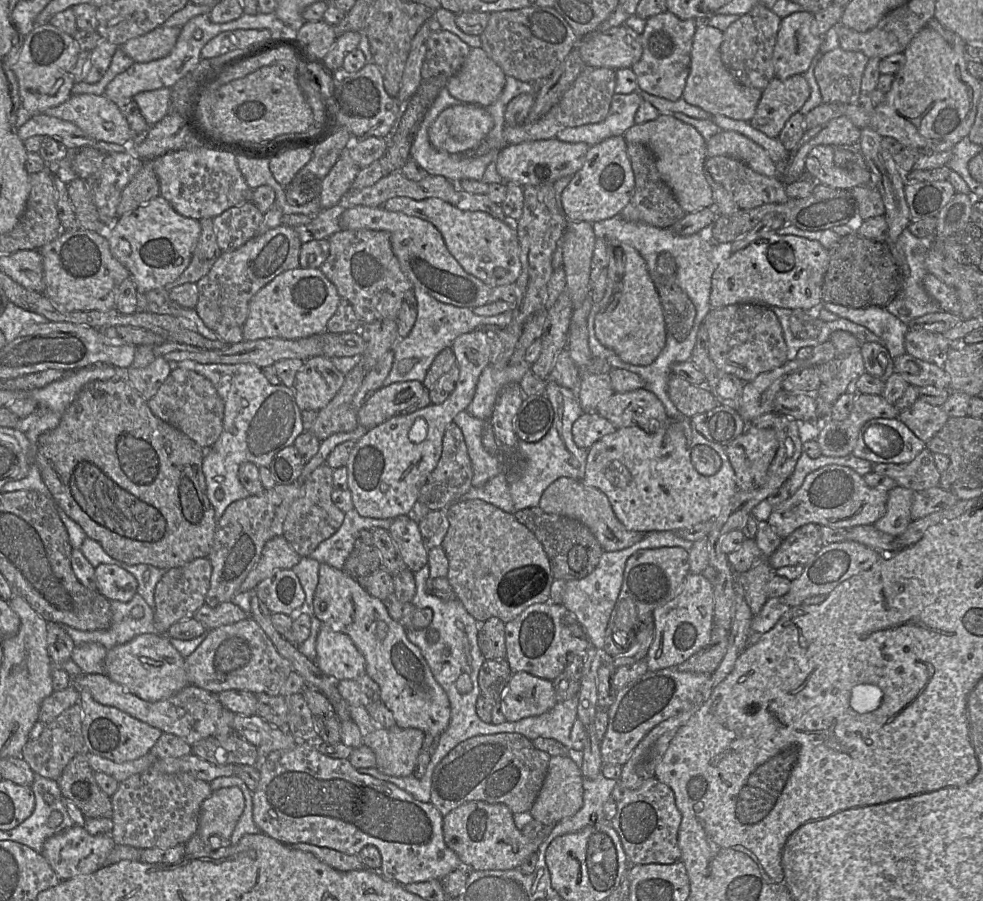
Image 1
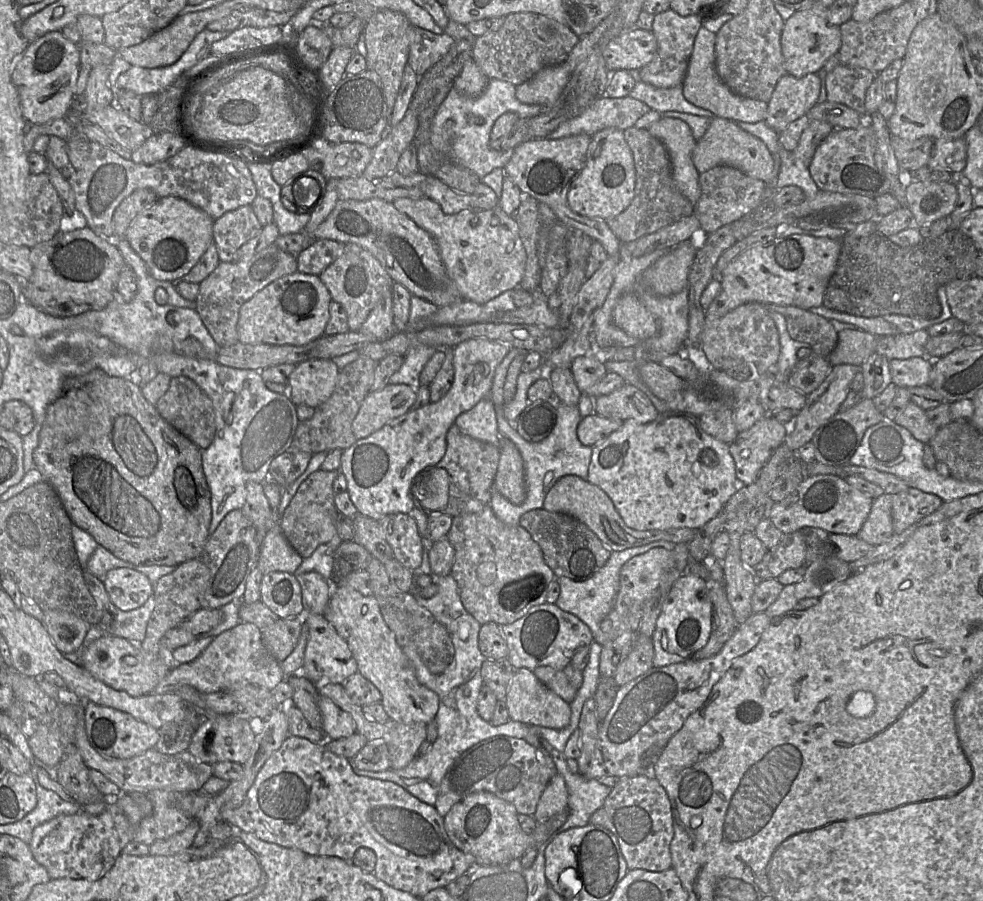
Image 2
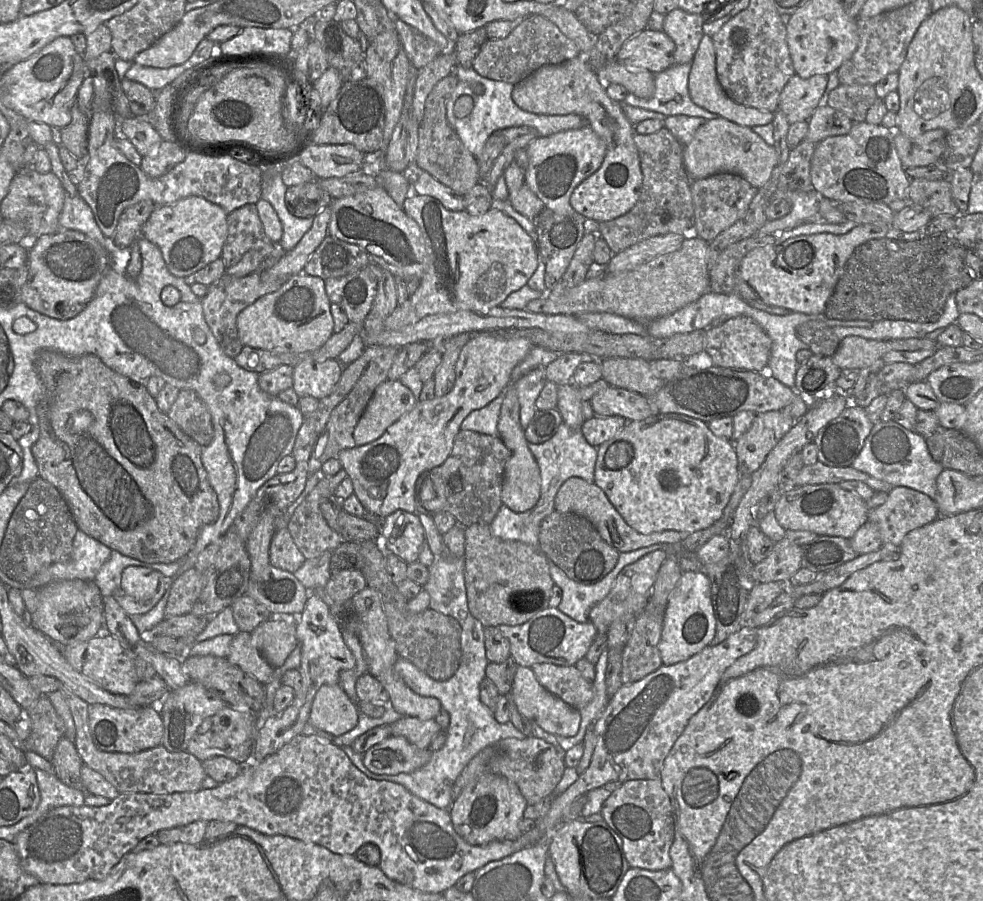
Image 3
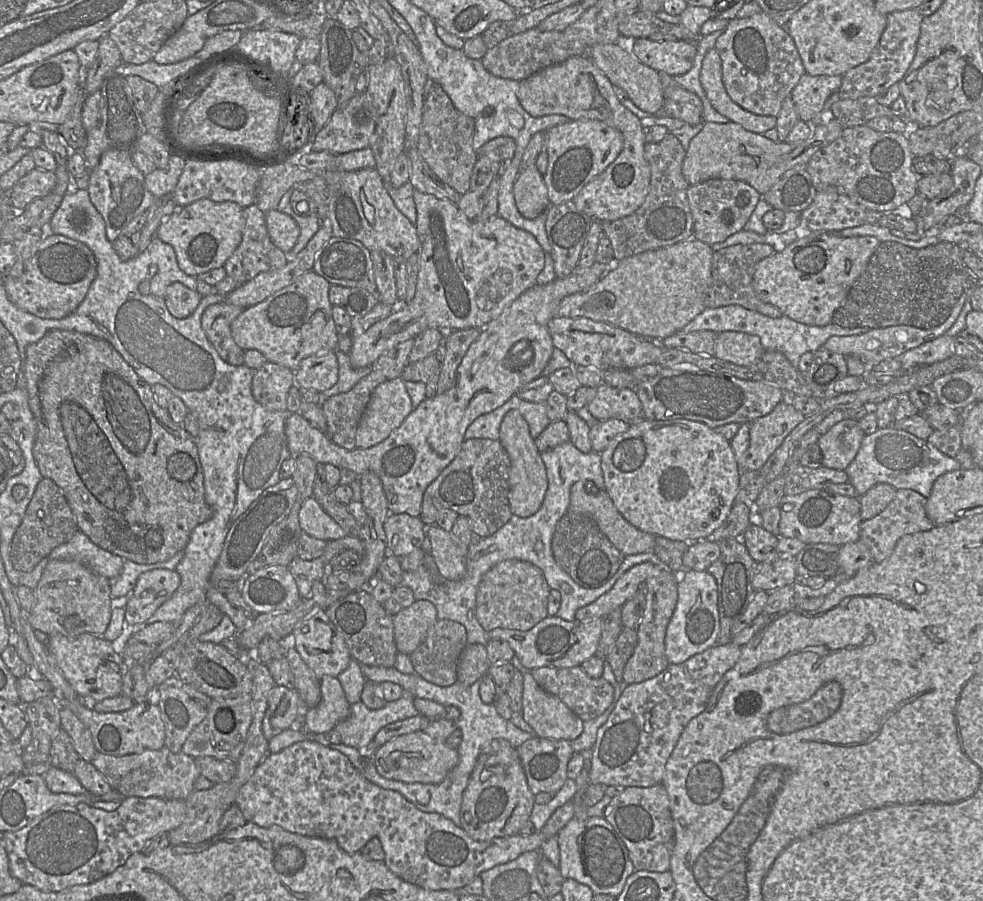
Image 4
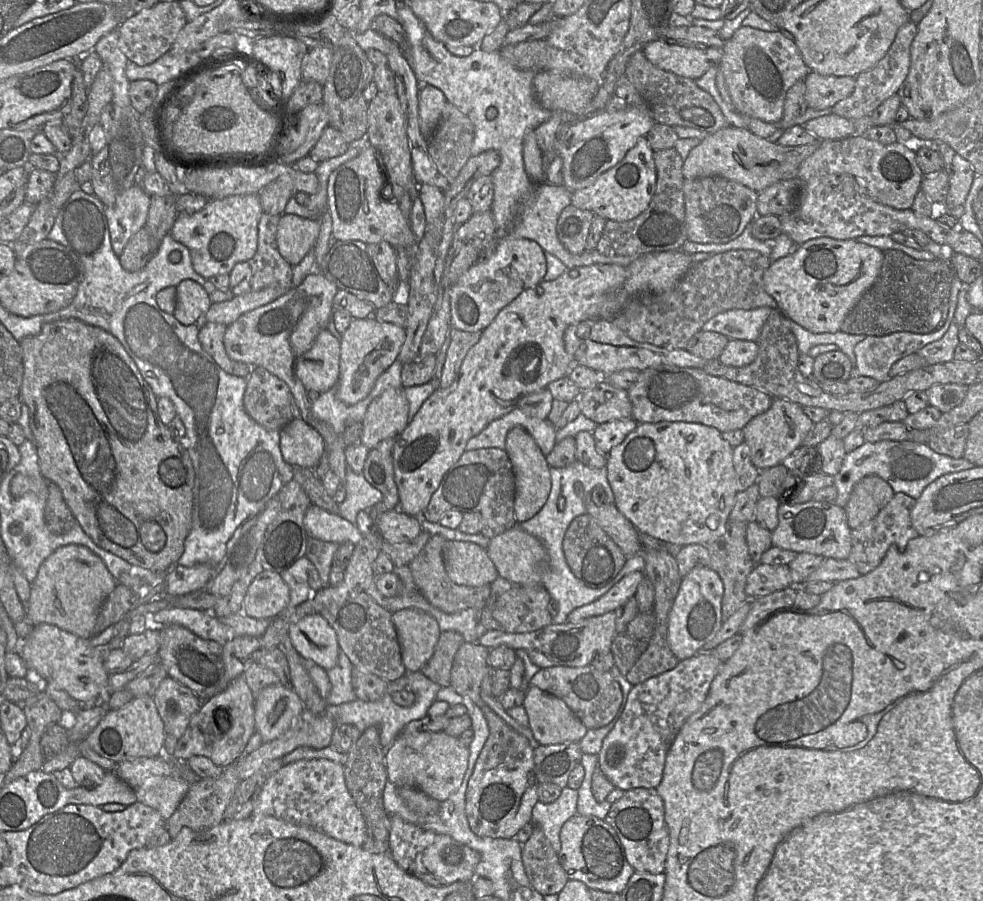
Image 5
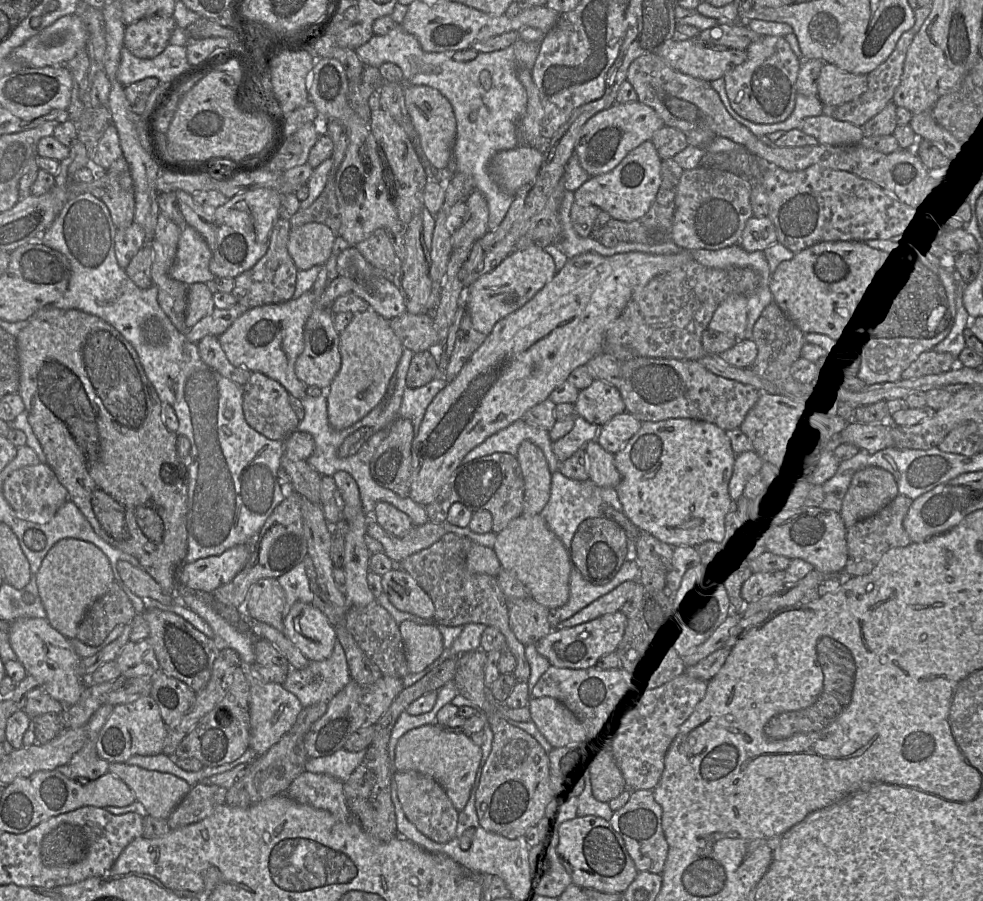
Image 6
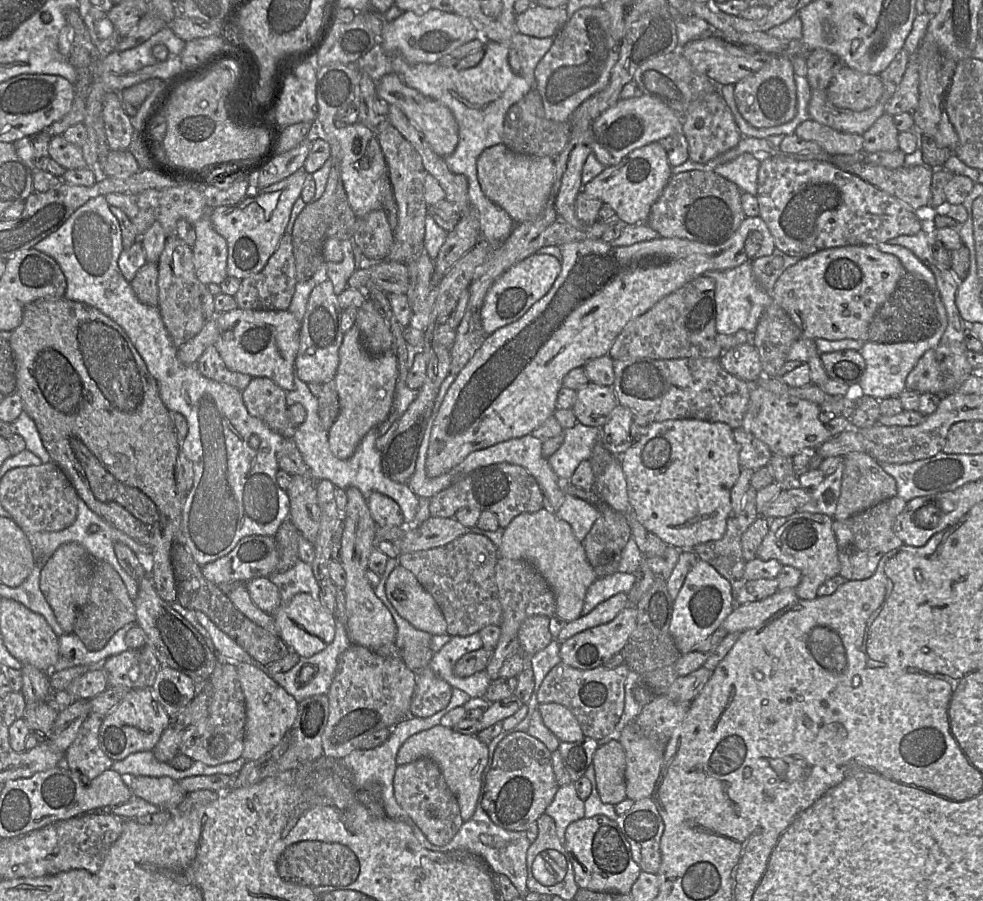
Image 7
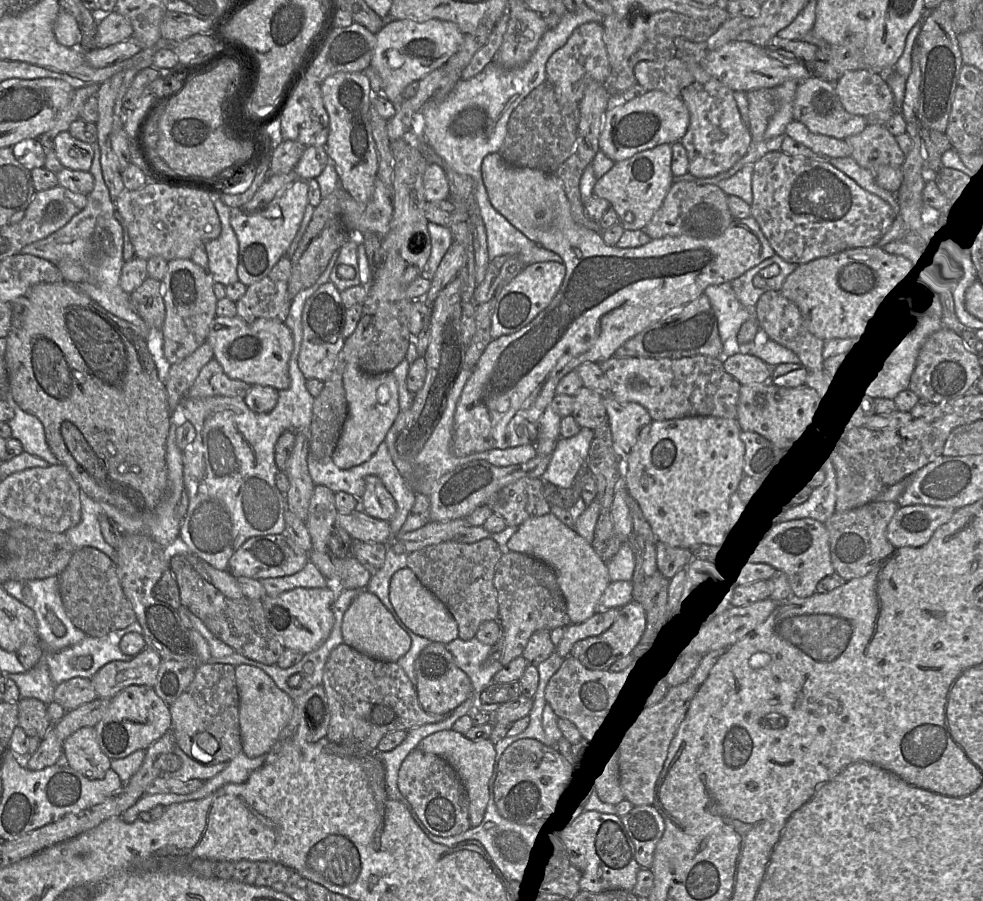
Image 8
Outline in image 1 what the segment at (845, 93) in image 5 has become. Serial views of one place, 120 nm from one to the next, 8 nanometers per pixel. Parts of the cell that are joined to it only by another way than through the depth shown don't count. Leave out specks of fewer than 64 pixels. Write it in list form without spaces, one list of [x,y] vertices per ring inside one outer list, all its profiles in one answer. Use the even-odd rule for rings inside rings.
[[[803,75],[772,79],[762,91],[750,125],[769,138],[777,138],[788,119],[808,100],[810,91]]]

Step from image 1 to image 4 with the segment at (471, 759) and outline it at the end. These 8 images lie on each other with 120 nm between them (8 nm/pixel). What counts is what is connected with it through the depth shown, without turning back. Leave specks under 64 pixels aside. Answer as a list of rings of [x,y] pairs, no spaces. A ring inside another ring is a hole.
[[[533,736],[517,747],[529,789],[534,795],[540,792],[557,793],[562,788],[568,779],[568,762],[575,753],[571,741]]]

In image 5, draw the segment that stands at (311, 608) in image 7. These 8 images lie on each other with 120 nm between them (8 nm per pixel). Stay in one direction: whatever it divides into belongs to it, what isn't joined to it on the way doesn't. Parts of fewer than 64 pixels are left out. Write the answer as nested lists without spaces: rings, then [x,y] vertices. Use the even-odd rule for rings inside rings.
[[[310,614],[292,623],[288,636],[296,651],[323,669],[337,665],[340,647],[334,629],[320,614]]]

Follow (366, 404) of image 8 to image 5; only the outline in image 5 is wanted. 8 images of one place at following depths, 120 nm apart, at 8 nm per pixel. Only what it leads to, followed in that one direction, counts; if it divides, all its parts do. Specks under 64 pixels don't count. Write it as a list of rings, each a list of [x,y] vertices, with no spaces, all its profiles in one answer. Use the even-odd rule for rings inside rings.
[[[373,316],[352,319],[340,337],[340,371],[337,398],[347,405],[354,405],[366,398],[377,378],[397,359],[406,339],[406,330],[393,323],[381,322]]]

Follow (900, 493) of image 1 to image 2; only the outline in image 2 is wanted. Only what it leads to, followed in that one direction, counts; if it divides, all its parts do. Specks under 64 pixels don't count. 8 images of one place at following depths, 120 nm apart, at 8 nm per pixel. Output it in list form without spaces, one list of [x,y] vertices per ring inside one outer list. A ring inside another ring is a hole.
[[[884,493],[873,500],[871,512],[856,535],[872,546],[888,541],[893,535],[892,495]]]

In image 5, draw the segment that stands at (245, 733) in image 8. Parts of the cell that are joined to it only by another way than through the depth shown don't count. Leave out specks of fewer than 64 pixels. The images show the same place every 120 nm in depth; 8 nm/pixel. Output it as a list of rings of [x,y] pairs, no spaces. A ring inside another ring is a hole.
[[[281,684],[263,688],[254,701],[255,732],[257,731],[263,743],[270,742],[283,735],[304,710],[304,705],[293,689]]]

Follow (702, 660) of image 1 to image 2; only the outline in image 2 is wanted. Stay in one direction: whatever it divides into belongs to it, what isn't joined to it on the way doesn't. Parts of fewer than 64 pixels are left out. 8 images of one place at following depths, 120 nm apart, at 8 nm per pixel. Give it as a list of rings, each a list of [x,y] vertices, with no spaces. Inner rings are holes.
[[[709,580],[708,594],[712,603],[712,630],[707,644],[693,654],[694,659],[706,659],[717,654],[740,625],[727,599],[723,582]]]

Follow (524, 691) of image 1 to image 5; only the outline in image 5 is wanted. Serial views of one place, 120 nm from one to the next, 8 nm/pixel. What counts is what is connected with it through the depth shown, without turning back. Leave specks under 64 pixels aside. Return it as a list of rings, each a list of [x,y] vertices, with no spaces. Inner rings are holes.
[[[536,686],[528,687],[523,707],[540,745],[578,743],[588,730],[562,699]]]

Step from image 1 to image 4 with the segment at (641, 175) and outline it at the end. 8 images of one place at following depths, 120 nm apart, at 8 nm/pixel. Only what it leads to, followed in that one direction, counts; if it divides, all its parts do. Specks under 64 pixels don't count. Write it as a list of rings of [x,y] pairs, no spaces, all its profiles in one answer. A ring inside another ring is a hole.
[[[669,132],[660,142],[646,143],[644,155],[650,165],[651,177],[643,204],[627,217],[600,221],[602,234],[611,242],[615,261],[694,238],[693,217],[687,197],[690,185],[682,173],[685,150],[680,141]]]

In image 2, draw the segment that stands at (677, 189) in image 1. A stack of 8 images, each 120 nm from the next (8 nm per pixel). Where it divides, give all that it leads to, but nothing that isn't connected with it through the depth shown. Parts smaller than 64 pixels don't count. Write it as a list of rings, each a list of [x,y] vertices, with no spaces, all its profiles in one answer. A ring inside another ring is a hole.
[[[662,116],[652,123],[647,131],[665,145],[676,187],[683,196],[696,205],[701,195],[701,188],[700,173],[692,161],[692,153],[697,141],[693,137],[691,128],[680,119]]]

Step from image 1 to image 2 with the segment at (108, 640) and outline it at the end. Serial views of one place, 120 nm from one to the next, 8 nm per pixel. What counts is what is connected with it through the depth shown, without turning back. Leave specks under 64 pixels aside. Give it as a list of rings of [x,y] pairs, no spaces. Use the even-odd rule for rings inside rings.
[[[153,594],[144,605],[137,609],[130,611],[118,609],[114,615],[104,611],[101,622],[96,626],[100,626],[109,635],[125,638],[139,644],[146,637],[148,622],[155,606]]]

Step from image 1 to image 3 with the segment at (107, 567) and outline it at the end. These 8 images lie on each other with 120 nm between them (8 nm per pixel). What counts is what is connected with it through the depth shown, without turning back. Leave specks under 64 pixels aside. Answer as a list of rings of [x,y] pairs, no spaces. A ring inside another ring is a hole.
[[[129,566],[123,570],[113,597],[128,616],[145,614],[169,591],[169,581],[158,571]]]

